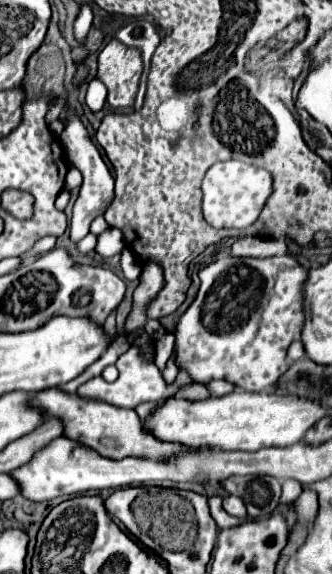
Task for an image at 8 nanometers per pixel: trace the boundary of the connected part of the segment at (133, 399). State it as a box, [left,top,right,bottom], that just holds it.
[78,348,194,408]

